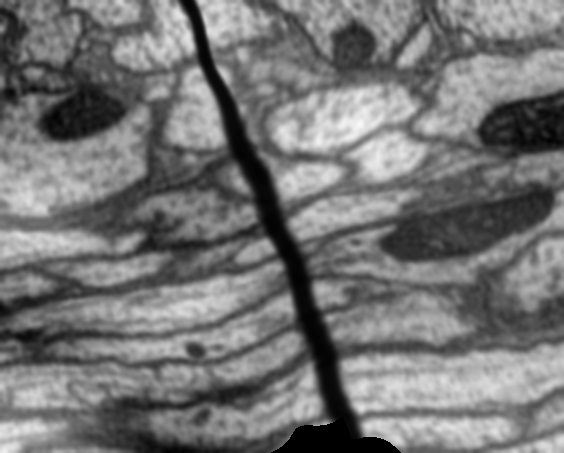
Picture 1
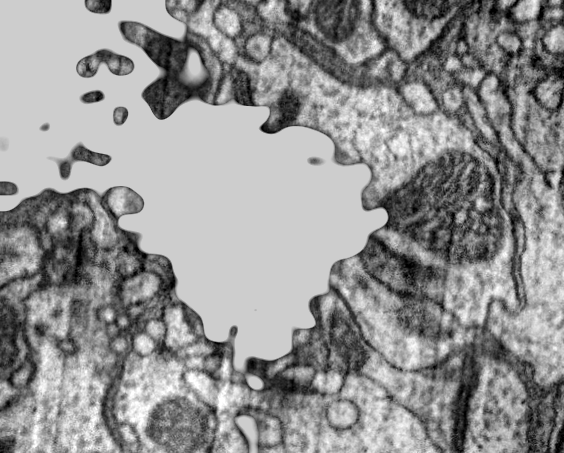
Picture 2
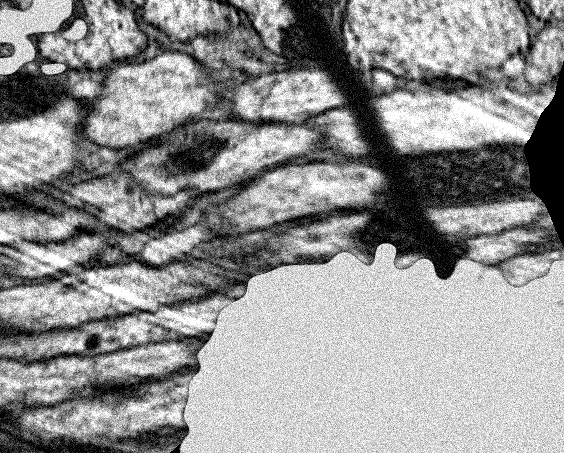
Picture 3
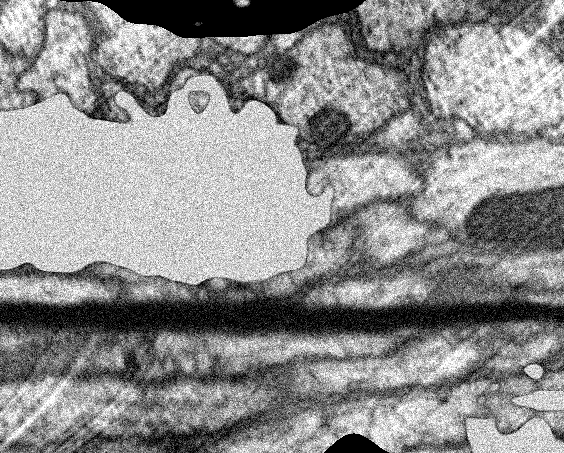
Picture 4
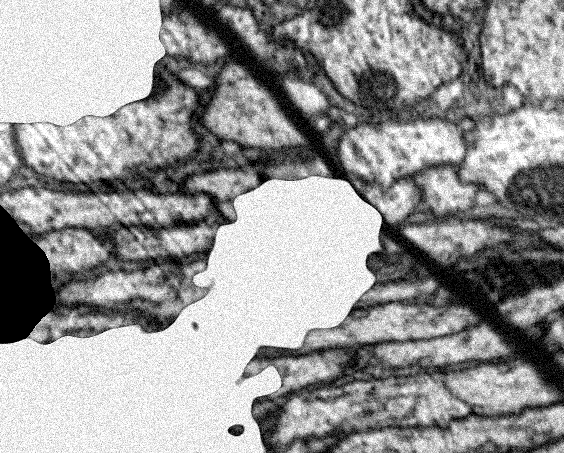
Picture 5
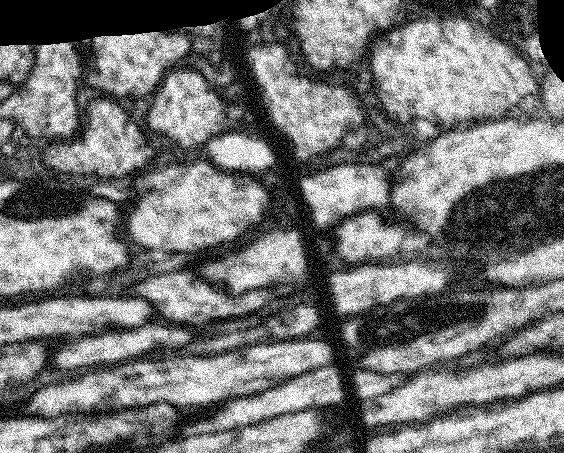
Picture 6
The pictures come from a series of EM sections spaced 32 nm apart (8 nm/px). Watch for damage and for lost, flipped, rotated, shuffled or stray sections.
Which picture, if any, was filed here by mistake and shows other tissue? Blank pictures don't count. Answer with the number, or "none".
2

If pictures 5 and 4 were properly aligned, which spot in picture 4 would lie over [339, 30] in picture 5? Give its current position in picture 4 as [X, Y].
[290, 83]

